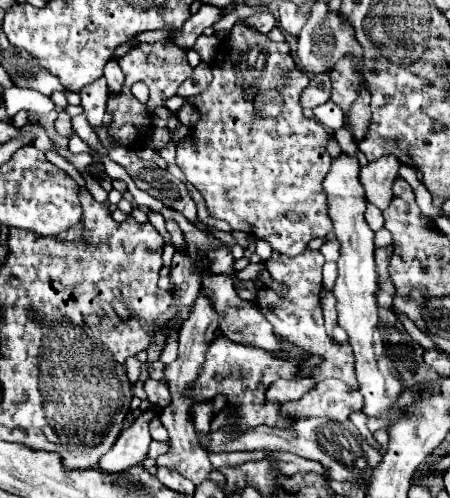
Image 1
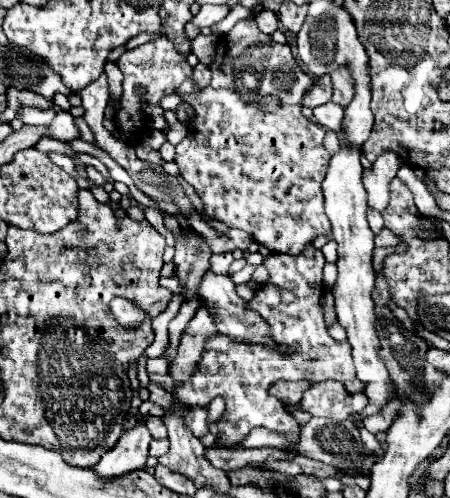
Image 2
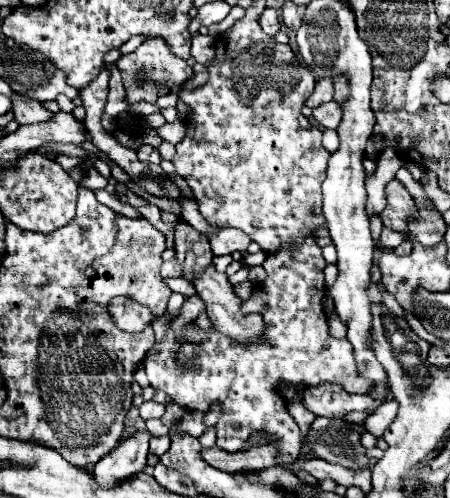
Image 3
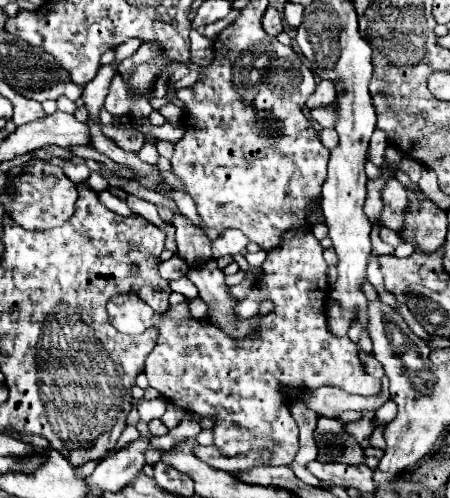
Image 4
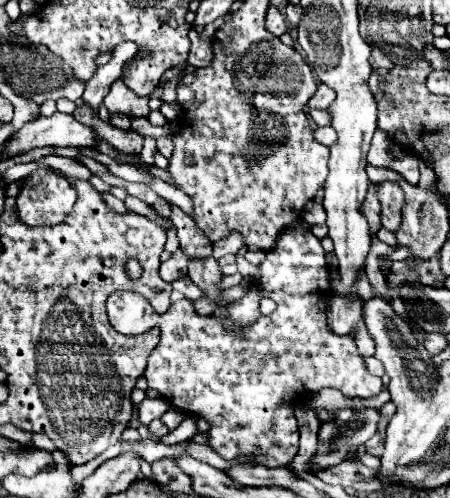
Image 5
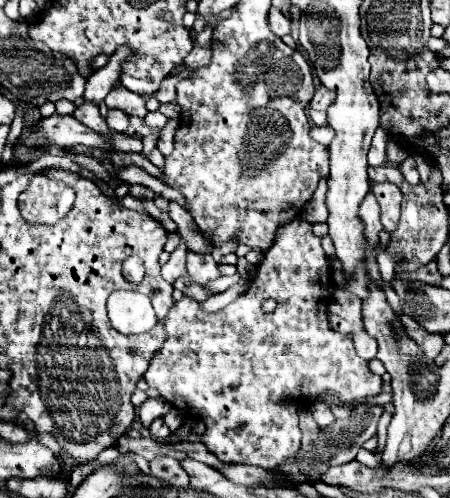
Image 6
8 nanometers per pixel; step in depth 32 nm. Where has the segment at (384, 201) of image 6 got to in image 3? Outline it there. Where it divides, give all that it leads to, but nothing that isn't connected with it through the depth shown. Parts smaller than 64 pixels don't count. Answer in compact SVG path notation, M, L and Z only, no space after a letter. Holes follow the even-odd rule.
M392 180L392 184L388 184L388 204L382 212L382 222L386 228L400 232L404 238L410 240L410 232L408 226L414 220L414 200L410 196L410 192L404 188L404 184L400 180Z

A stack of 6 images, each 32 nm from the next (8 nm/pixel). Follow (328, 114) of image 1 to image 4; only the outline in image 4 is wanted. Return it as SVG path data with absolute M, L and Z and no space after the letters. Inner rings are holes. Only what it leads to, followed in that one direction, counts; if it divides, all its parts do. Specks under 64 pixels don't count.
M330 104L330 106L324 106L324 108L312 110L312 118L314 118L314 122L320 124L322 128L334 128L338 114L336 114L336 110L334 110L334 104Z

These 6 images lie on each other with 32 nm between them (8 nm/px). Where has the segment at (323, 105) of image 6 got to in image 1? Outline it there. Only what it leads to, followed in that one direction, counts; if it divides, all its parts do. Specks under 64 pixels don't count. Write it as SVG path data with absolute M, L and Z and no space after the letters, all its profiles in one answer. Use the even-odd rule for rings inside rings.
M314 74L310 78L310 84L304 88L300 96L302 108L316 108L324 104L330 98L330 76L324 74Z

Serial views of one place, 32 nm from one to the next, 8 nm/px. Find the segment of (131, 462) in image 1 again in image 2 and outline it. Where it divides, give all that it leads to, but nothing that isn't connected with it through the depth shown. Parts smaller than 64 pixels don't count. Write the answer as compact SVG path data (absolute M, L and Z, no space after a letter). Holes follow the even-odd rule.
M142 418L134 428L124 430L116 446L100 458L100 462L94 468L96 474L108 478L108 476L122 476L136 468L144 468L150 440L152 436L146 434L146 418Z

